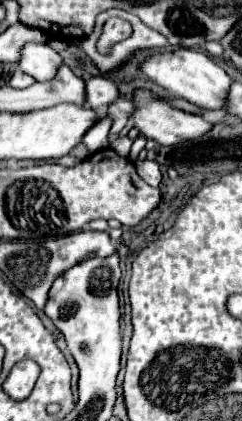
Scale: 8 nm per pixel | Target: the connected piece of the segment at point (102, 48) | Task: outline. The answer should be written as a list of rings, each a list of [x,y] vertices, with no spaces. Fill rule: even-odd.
[[[118,17],[108,19],[106,25],[104,25],[104,31],[102,31],[102,37],[100,37],[100,41],[98,41],[98,51],[100,51],[100,53],[108,53],[108,49],[110,49],[114,43],[126,39],[130,33],[132,33],[132,27],[130,27],[128,21],[118,19]]]

